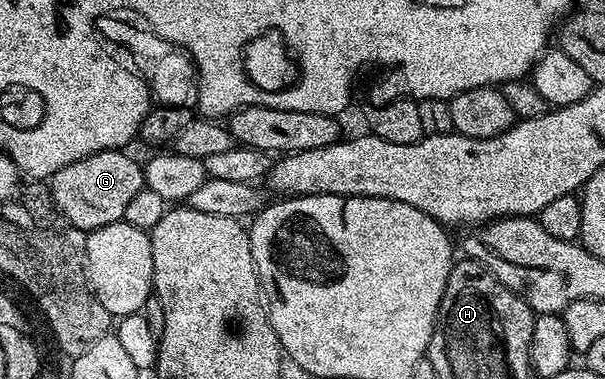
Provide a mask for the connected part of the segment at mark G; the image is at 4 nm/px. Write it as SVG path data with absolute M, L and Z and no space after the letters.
M120 149L99 151L95 155L87 155L87 159L79 159L67 167L63 167L51 178L51 192L53 203L58 211L65 216L75 227L92 231L99 227L107 227L111 223L122 220L128 204L139 191L145 188L145 171L140 160L128 157L128 152Z

